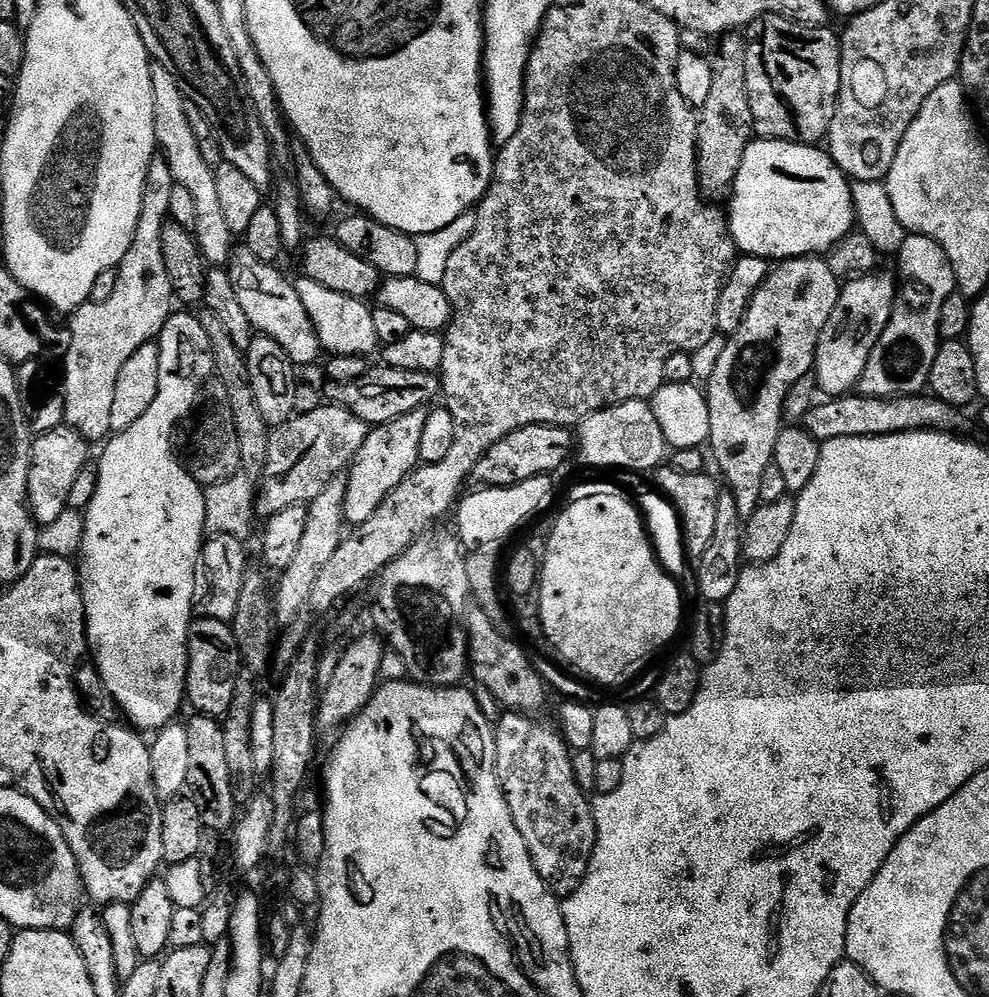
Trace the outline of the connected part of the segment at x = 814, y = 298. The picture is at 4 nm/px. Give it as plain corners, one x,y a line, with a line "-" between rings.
798,256
795,260
779,261
769,271
766,282
758,286
738,330
734,330
734,334
724,340
718,366
714,366
714,374
710,374
706,381
710,410
708,444
721,474
724,475
723,483
727,491
734,494
741,521
749,520
754,510
761,505
762,474
766,474
766,466
774,463
774,450
784,420
784,399
802,377
813,371
818,338
826,322
830,322
830,314
834,314
841,287
841,281
830,270
827,259

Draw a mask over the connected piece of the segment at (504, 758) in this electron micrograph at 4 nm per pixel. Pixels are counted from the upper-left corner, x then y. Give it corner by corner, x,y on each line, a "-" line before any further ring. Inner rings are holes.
505,711
503,715
494,724
494,755
496,777
504,801
510,810
510,818
514,818
514,826
518,826
518,834
522,834
526,842
534,870
538,870
545,884
551,886
553,896
567,898
571,896
573,886
579,884
588,872
588,863
596,845
596,823
592,817
592,804
574,778
573,753
564,743
564,737
559,731
553,725
551,728
550,725
536,720
540,718
533,718
528,714

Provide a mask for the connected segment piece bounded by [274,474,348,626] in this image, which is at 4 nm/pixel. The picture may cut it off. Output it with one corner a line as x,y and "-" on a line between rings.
347,475
335,476
314,498
312,503
307,505
308,517
306,518
306,531
302,533
302,542
298,545
298,551
290,561
290,566
286,566
279,573
280,581
276,584
276,594
274,590
274,616
277,621
281,620
281,625
287,626
297,619
301,613
308,608
310,590
318,579
318,573
326,567
326,562
334,555
334,550
338,550
345,531
344,503
346,502
346,486
348,485

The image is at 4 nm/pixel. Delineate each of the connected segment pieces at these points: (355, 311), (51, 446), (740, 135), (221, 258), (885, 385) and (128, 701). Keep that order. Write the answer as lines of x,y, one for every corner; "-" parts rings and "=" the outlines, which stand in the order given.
305,274
299,278
300,280
295,281
298,298
302,300
302,306
306,306
306,314
310,314
310,322
314,324
321,349
333,356
371,357
371,352
377,351
378,348
374,334
372,308
363,299
328,290
326,286
312,281
=
67,426
41,432
33,439
28,463
28,508
37,525
55,522
63,511
69,509
68,499
74,478
78,478
78,470
90,462
88,448
89,441
=
728,34
717,44
720,45
716,48
716,56
711,57
714,79
710,94
698,110
696,122
696,177
705,197
720,196
723,192
725,195
731,189
736,181
738,166
742,166
744,152
754,139
754,121
746,86
748,46
745,37
=
156,66
151,69
153,108
154,108
154,134
159,155
170,168
170,174
176,183
190,192
194,200
196,211
196,226
194,239
205,261
212,266
227,265
233,251
234,233
230,226
226,226
226,217
222,214
222,205
218,202
218,186
213,165
208,165
204,157
205,149
196,140
194,130
190,130
190,118
183,114
184,95
178,90
175,78
165,70
=
905,235
898,253
900,276
896,290
896,305
892,307
890,322
878,338
866,370
858,385
859,395
870,398
898,398
918,396
928,388
930,369
934,367
934,354
938,354
942,343
938,334
938,310
942,302
957,291
954,270
950,258
934,242
925,236
=
177,311
169,316
166,326
158,337
160,346
160,361
158,362
158,394
154,402
150,402
150,410
134,422
125,432
117,432
103,445
104,453
98,459
98,490
94,490
94,498
89,502
84,518
84,537
81,539
78,551
78,571
80,573
80,593
84,599
84,624
88,628
88,647
94,657
94,663
100,672
100,679
108,695
133,720
131,723
137,729
152,728
159,730
167,724
173,723
180,712
180,707
186,704
186,689
188,686
188,628
192,625
194,613
192,603
196,600
196,568
202,564
202,549
206,543
204,523
206,522
206,502
204,488
190,475
183,463
172,453
172,435
176,432
176,423
179,420
187,421
193,415
196,399
200,396
201,387
208,383
214,372
212,362
212,347
206,330
195,315

